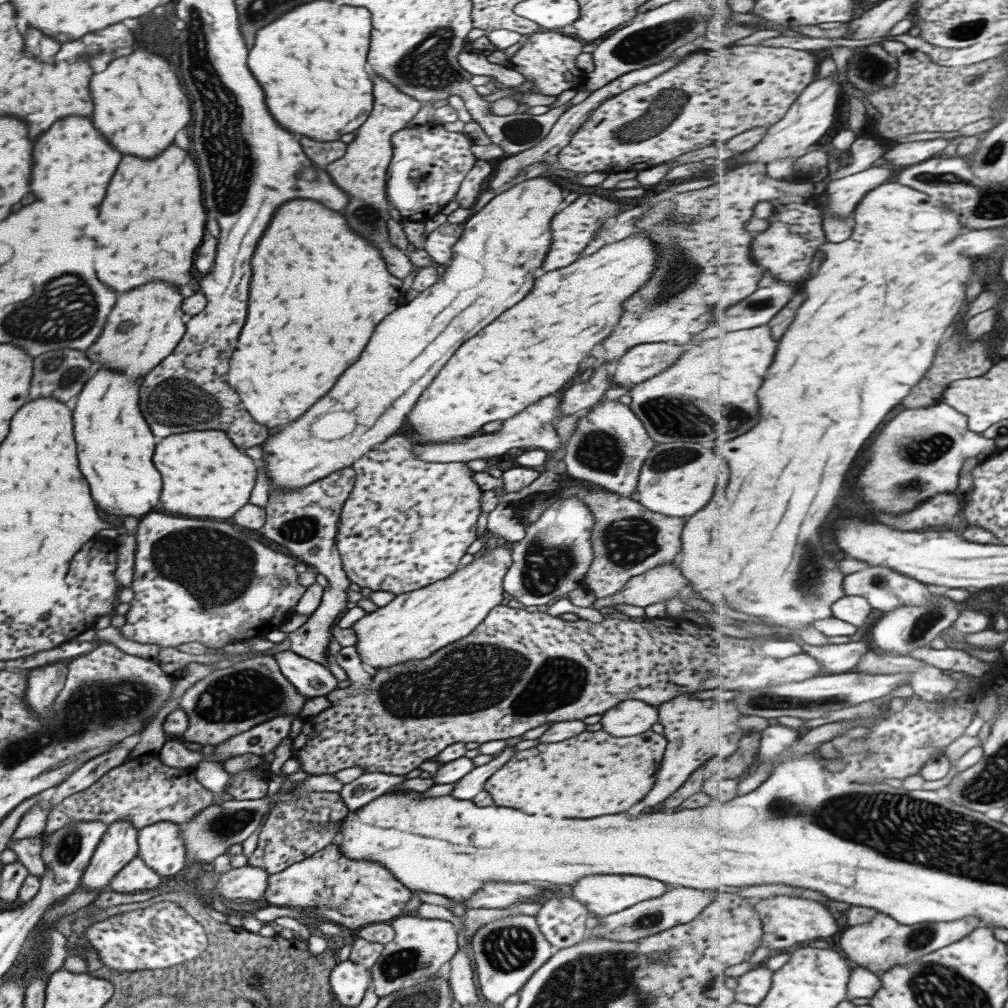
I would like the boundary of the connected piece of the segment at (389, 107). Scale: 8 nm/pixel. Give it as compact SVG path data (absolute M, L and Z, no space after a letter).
M371 76L373 106L368 117L354 130L353 140L346 144L345 152L341 158L333 160L329 166L325 166L325 172L333 182L337 182L337 188L349 196L349 202L343 208L343 218L347 220L347 226L357 232L365 234L363 240L371 242L379 254L383 256L383 262L387 264L387 272L398 279L411 274L412 265L403 251L399 251L387 238L387 220L391 208L386 199L386 168L389 166L391 153L391 138L398 130L405 128L405 124L411 120L423 105L411 96L399 92L399 88L391 86L387 80L381 80L377 76Z

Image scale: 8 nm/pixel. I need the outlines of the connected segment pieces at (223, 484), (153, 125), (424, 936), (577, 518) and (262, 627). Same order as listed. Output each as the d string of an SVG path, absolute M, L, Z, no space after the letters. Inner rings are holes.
M183 432L163 438L153 452L153 466L161 474L161 508L191 518L231 518L247 504L255 482L255 466L243 456L223 432Z
M143 48L111 60L109 66L91 76L89 92L93 100L91 124L121 154L151 160L171 146L179 128L191 120L189 100L179 90L179 82L167 62Z
M404 913L392 919L389 923L391 929L394 931L393 939L383 945L380 957L368 968L369 974L371 974L372 985L374 986L374 993L378 998L435 974L441 968L441 964L445 964L447 961L449 962L449 959L458 950L456 930L449 921L417 918L414 914Z
M567 496L546 507L535 522L525 528L523 538L511 545L511 566L501 583L512 604L518 607L549 605L579 588L593 559L591 554L593 514L579 496Z
M151 512L138 519L134 536L135 556L130 583L133 598L124 614L125 623L119 627L121 636L133 642L157 644L161 648L199 642L205 648L217 651L225 644L263 637L269 630L277 629L291 616L291 610L306 590L297 583L298 573L293 569L298 561L296 557L265 547L231 524L171 518ZM281 579L287 580L287 586L281 585Z

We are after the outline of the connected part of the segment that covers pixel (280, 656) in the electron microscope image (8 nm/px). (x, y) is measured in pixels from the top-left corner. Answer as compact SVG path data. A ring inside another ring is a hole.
M288 650L272 655L280 673L297 689L305 700L325 696L337 688L337 678L329 672L328 666L307 660Z

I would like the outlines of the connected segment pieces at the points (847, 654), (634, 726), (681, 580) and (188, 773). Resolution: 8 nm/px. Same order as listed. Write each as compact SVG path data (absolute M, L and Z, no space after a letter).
M849 641L842 644L828 644L812 646L811 644L803 643L801 648L805 648L803 652L809 656L813 656L821 670L825 675L843 674L852 671L863 655L867 655L871 651L871 647L867 642Z
M640 700L621 701L600 715L601 730L615 738L641 734L650 730L651 725L658 721L656 707Z
M672 562L661 564L647 572L631 576L615 595L597 597L593 608L599 610L603 606L615 606L617 603L645 608L649 604L669 600L679 592L686 592L687 588L687 580L679 572L679 568L673 567Z
M157 754L135 757L104 772L101 777L93 781L87 788L67 796L48 812L42 836L51 835L54 831L65 828L70 823L103 822L111 825L119 820L128 821L135 831L157 822L171 822L177 825L188 822L199 810L212 804L213 798L210 790L203 788L195 780L195 767L171 768L159 762Z

